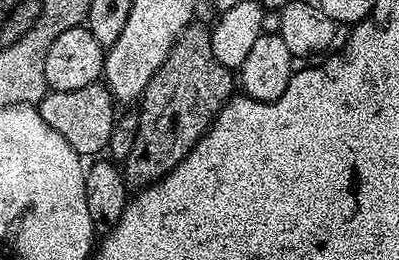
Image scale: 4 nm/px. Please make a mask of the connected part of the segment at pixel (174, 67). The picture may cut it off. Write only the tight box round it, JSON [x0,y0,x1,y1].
[124,24,235,190]

